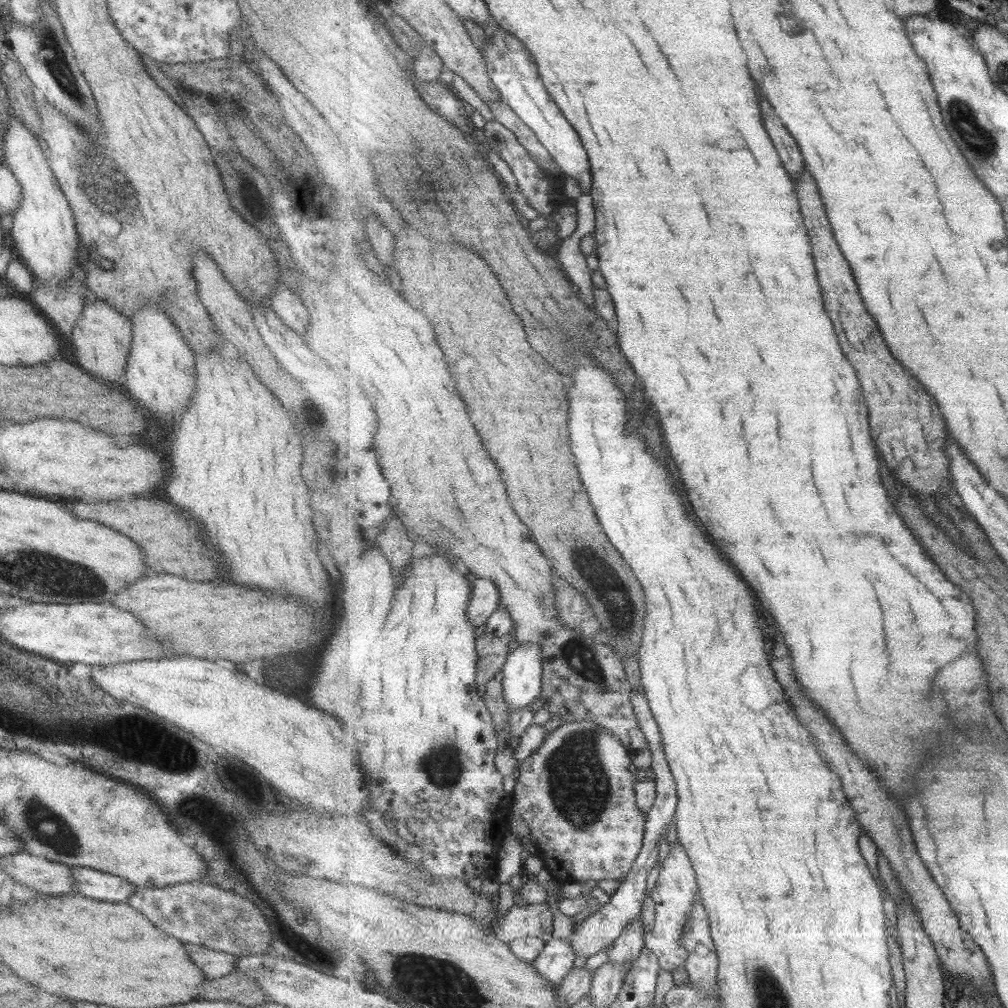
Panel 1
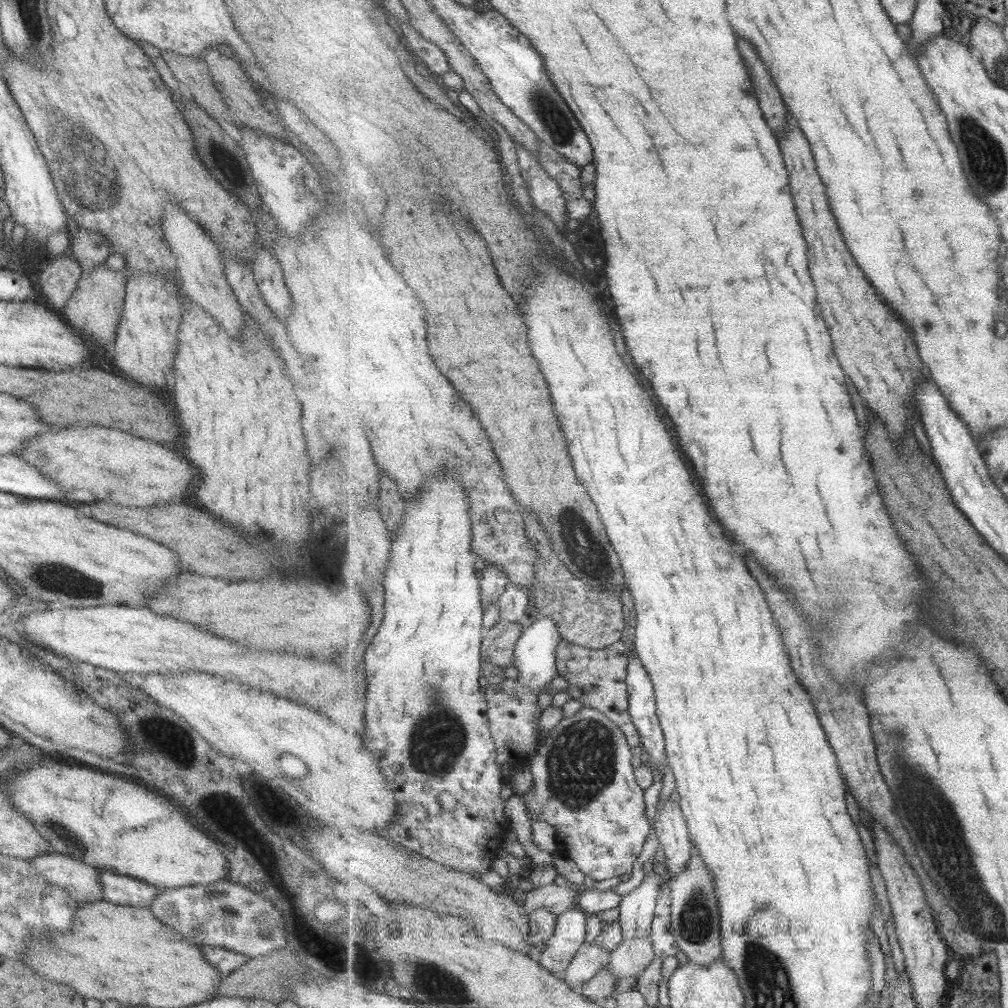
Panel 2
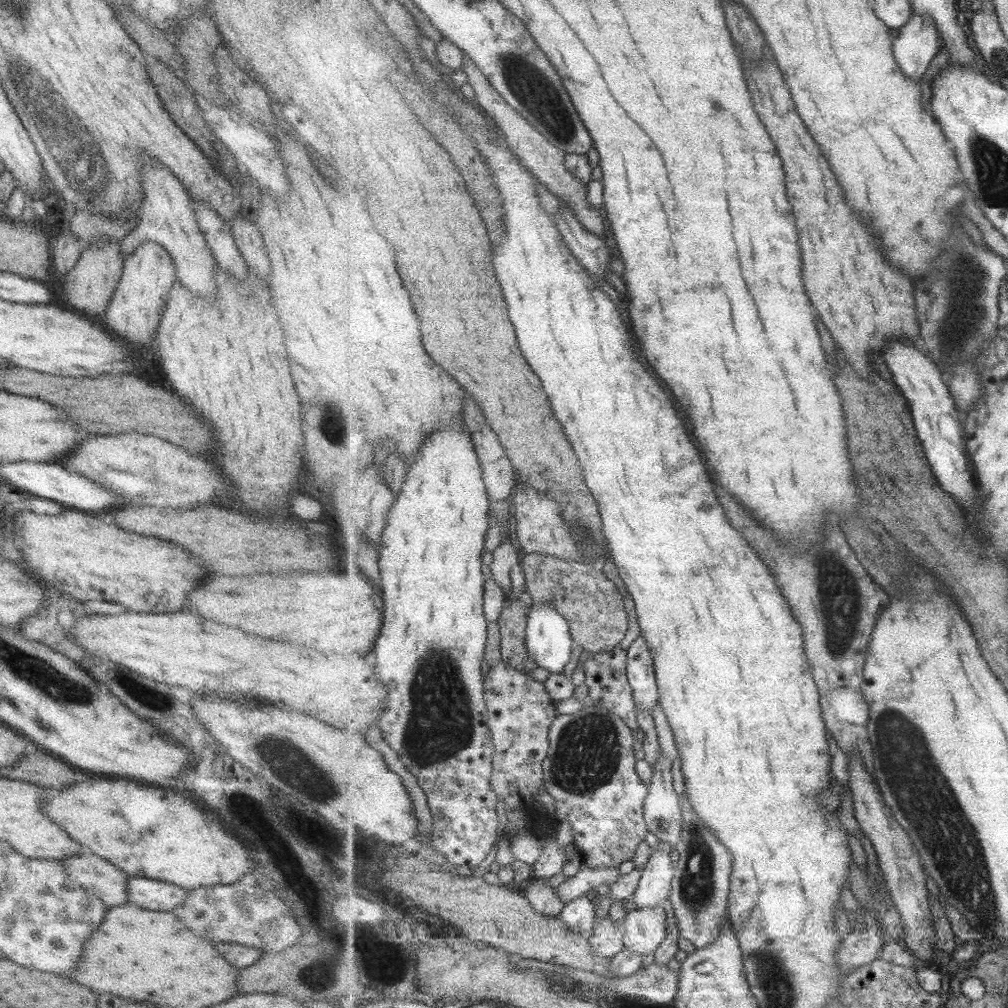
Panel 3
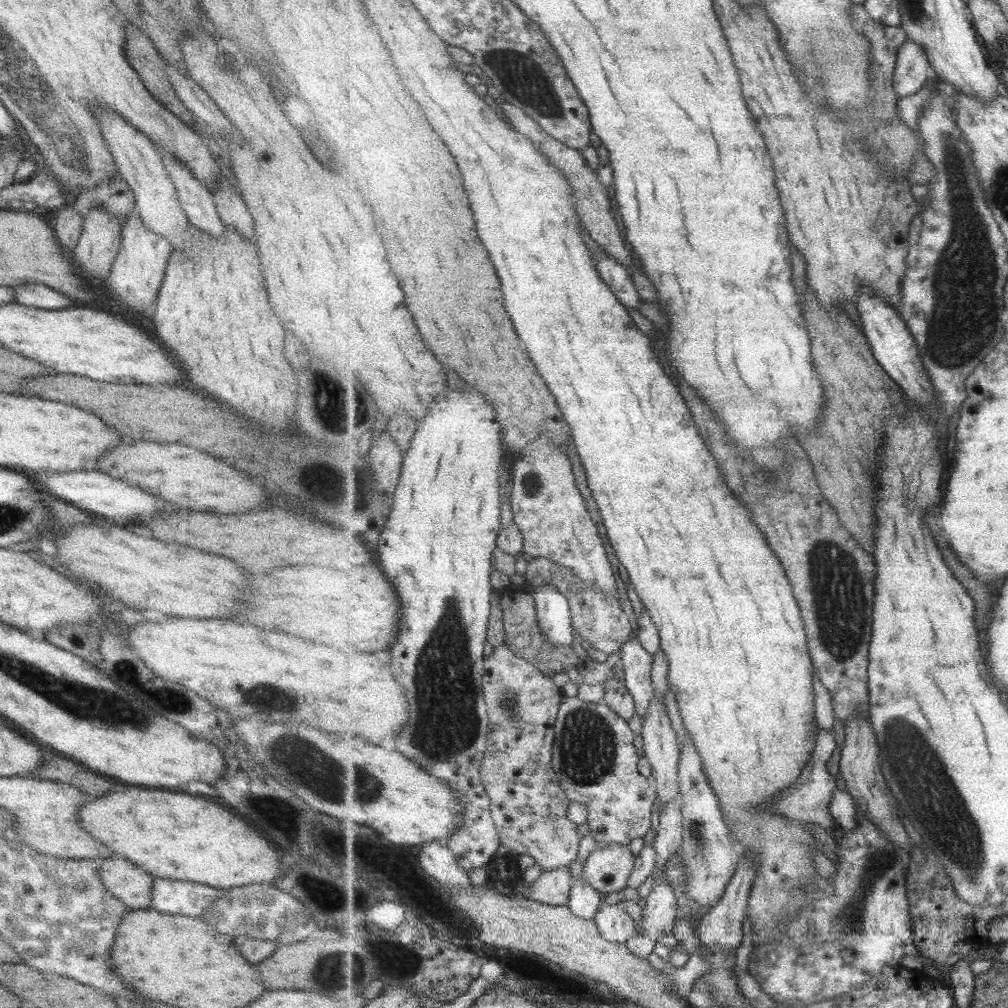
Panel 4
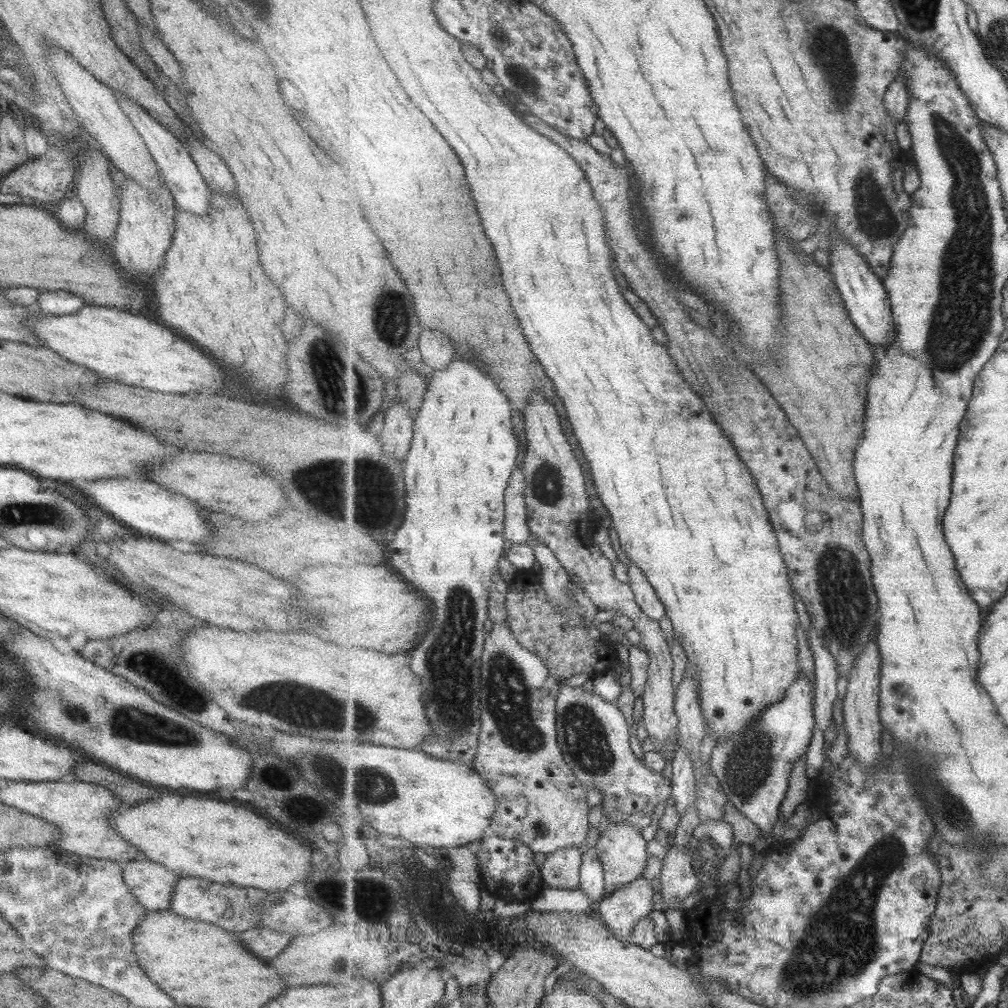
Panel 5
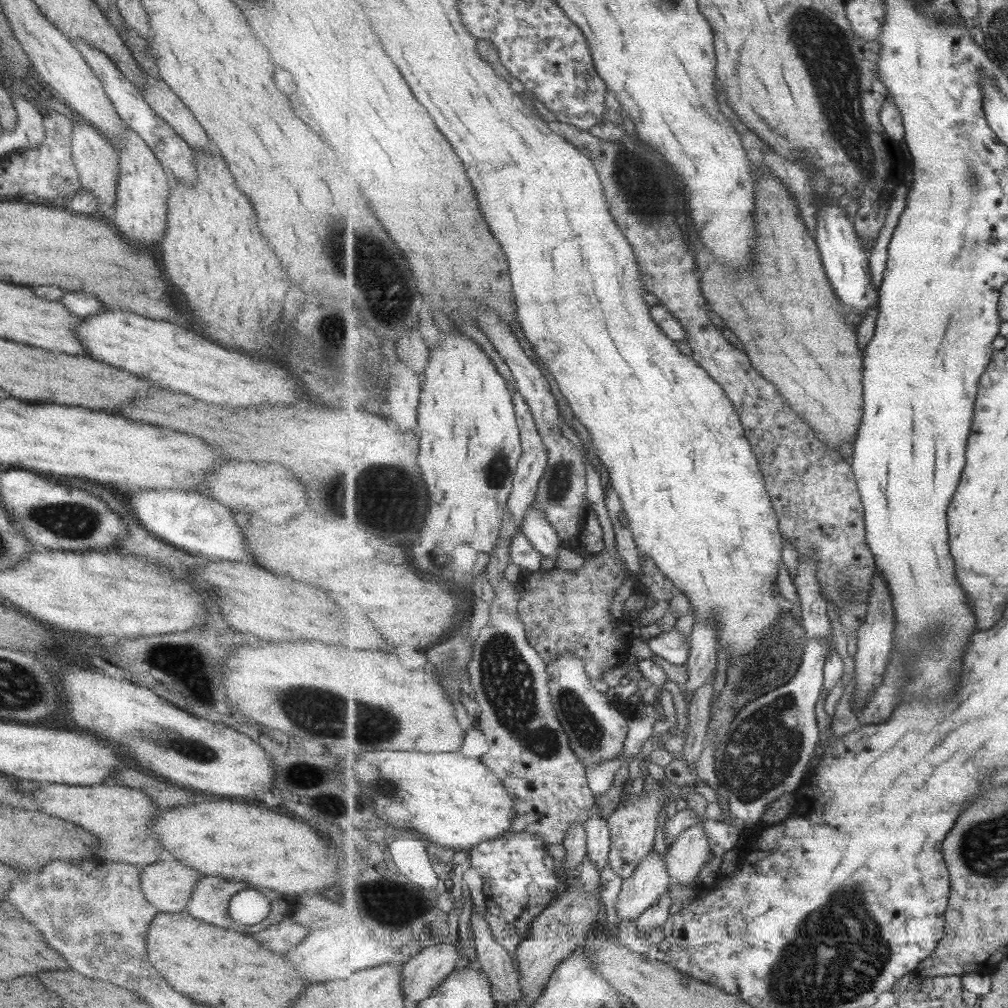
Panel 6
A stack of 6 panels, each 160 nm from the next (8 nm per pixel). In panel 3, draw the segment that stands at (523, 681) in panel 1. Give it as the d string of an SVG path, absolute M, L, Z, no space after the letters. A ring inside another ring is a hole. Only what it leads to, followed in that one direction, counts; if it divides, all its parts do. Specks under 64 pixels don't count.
M532 604L528 615L527 645L529 654L536 659L536 663L549 673L562 673L571 660L572 639L569 621L553 608L552 604Z

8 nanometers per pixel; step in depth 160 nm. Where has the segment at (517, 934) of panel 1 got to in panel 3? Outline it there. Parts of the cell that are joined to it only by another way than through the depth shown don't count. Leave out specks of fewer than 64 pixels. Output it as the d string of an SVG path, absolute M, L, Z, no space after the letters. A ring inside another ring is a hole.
M582 862L581 869L572 877L567 878L557 888L565 904L573 902L576 898L590 896L601 884L613 884L619 880L618 866L607 868L591 868Z

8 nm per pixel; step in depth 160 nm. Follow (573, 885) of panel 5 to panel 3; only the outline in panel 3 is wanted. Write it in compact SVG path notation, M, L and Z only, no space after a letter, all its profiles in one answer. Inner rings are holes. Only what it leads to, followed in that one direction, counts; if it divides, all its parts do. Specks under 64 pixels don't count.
M531 876L530 879L523 884L521 892L541 914L560 916L566 905L558 892L556 892L556 888L552 888L549 885L545 886L542 878Z

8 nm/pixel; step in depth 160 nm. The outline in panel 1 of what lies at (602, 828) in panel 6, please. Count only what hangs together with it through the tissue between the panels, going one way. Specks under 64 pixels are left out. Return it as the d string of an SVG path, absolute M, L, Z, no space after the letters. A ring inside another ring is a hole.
M552 938L546 943L544 950L532 962L532 965L552 986L559 988L572 971L575 957L576 954L568 938Z

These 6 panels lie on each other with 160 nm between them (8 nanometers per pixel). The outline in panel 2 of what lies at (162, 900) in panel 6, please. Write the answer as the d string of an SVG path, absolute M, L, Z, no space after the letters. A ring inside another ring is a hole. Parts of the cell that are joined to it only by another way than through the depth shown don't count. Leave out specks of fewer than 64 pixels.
M56 853L35 856L27 859L27 863L47 882L60 886L77 903L102 899L97 868Z

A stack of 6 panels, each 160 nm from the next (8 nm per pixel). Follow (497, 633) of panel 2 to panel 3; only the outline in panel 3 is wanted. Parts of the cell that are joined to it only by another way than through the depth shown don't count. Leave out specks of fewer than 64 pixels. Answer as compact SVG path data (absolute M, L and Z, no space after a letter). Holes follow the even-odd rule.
M519 600L507 601L497 621L501 631L502 660L520 671L538 666L527 645L529 609Z

